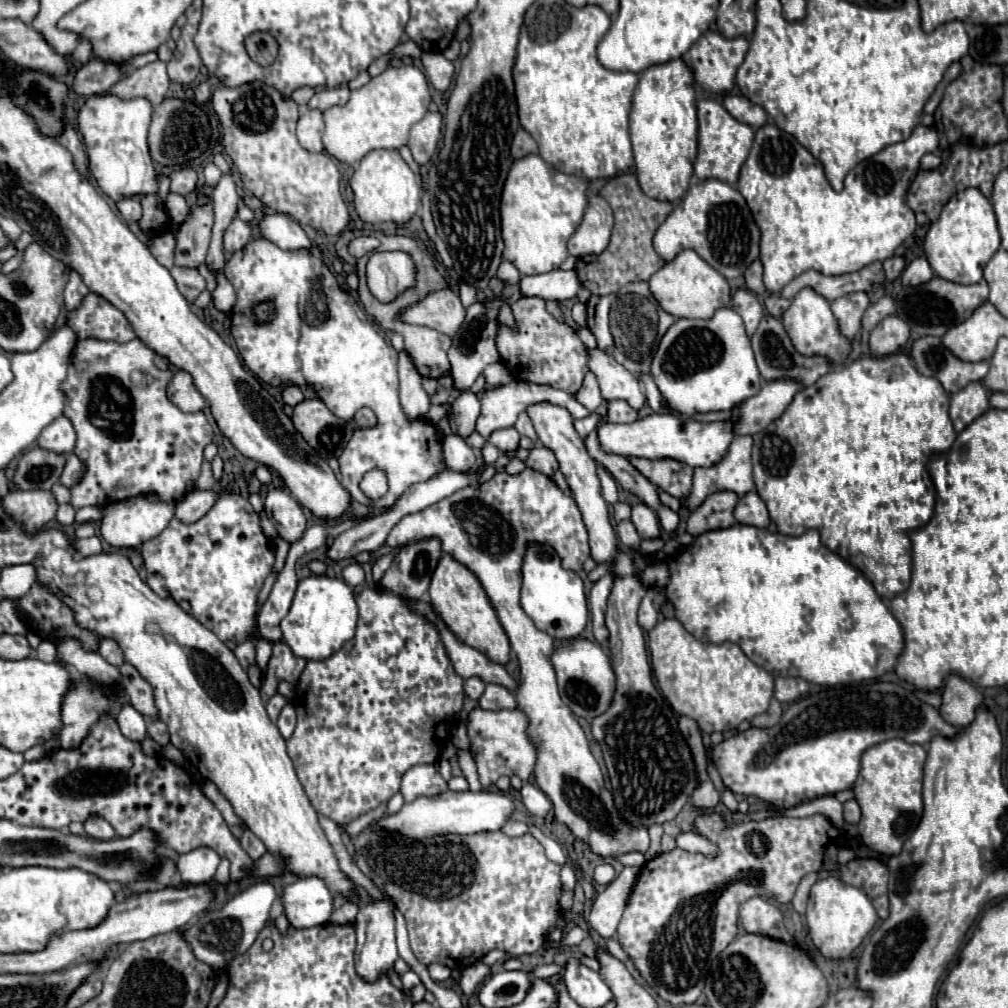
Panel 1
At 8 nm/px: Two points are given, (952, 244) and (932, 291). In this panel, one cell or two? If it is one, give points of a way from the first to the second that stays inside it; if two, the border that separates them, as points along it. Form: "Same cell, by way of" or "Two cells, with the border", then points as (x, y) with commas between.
Two cells, with the border (934, 275), (943, 277), (945, 280), (955, 281), (957, 284), (964, 285), (976, 284), (979, 283), (982, 279), (984, 279)

